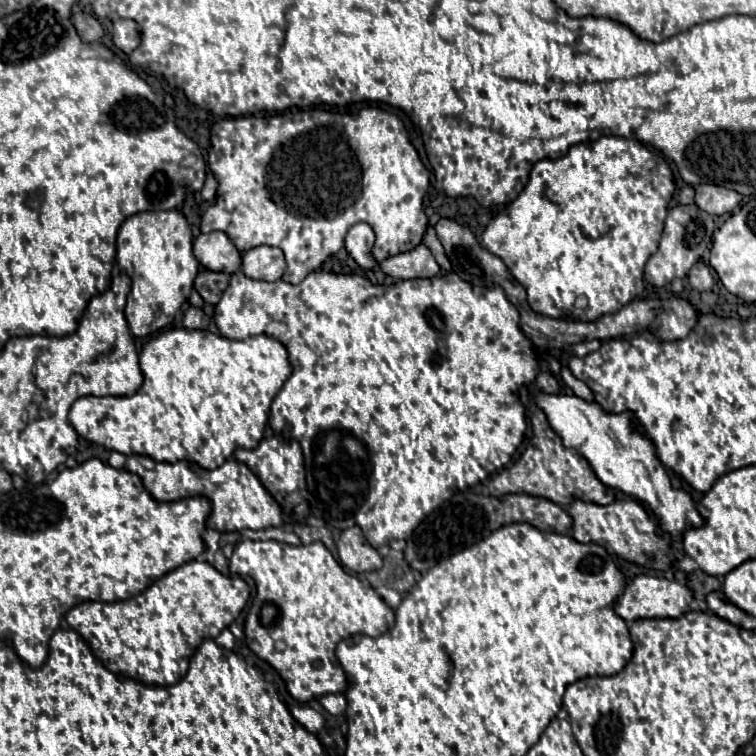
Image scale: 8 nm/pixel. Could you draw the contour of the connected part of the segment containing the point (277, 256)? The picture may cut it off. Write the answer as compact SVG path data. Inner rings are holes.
M261 245L255 249L249 249L243 255L243 273L251 279L261 279L261 281L279 281L281 275L287 269L285 257L281 249Z

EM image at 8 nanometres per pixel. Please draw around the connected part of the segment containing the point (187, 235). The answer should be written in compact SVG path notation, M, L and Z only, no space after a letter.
M145 211L125 219L117 233L117 265L131 277L125 319L135 337L169 329L177 311L187 303L199 261L193 255L191 227L181 211Z

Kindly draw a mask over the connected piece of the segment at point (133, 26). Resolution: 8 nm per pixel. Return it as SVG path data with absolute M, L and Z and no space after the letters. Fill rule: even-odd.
M131 19L115 21L113 23L113 41L123 53L131 53L141 41L139 25L135 21L131 21Z

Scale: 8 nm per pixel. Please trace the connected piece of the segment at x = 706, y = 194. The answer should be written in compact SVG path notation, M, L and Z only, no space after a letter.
M697 185L695 203L711 215L727 215L739 209L741 195L719 185Z

